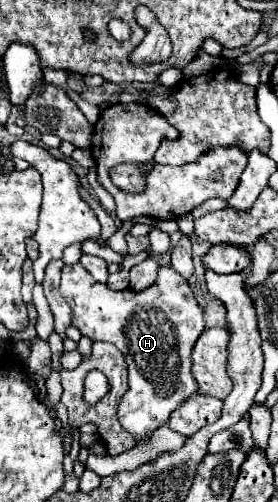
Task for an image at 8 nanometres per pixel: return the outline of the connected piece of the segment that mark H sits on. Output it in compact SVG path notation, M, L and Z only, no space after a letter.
M75 263L75 265L63 265L61 293L73 309L71 323L79 327L81 335L89 337L91 341L109 341L117 345L119 351L125 353L125 361L129 365L129 391L127 395L123 395L117 415L121 425L133 437L137 437L139 443L149 441L153 431L163 423L167 423L173 407L179 407L183 399L191 397L197 391L195 379L191 375L191 351L195 341L203 333L205 323L203 323L203 311L195 301L189 283L175 269L161 265L157 271L157 279L151 287L143 291L133 291L133 289L113 291L107 287L107 283L95 281L83 265Z

